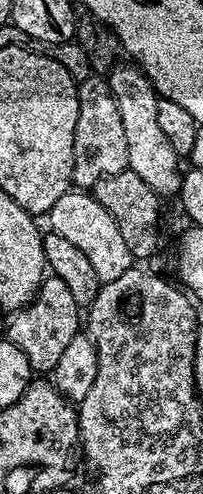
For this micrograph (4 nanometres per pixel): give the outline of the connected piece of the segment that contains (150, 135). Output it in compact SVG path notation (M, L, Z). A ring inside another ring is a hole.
M119 64L113 67L107 76L107 81L115 96L119 116L123 120L123 132L127 136L129 169L135 172L135 176L140 176L158 196L176 195L181 189L183 166L175 148L167 144L167 136L163 136L163 131L155 121L160 95L138 67L128 65Z

